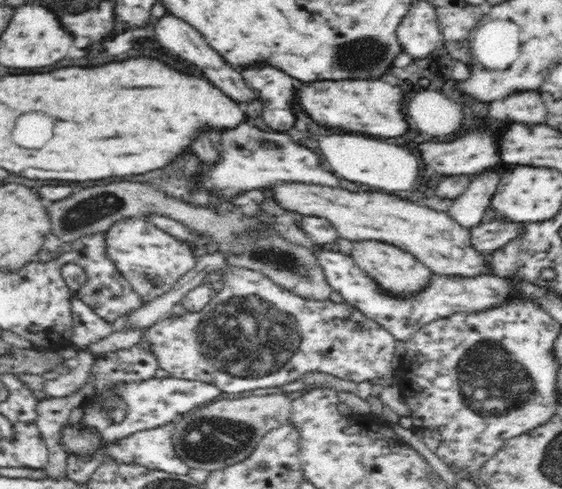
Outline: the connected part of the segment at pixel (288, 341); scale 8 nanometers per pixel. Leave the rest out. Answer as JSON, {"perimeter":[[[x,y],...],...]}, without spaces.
{"perimeter":[[[228,265],[220,277],[224,277],[224,288],[214,295],[203,311],[187,312],[178,317],[170,315],[144,328],[140,342],[155,355],[158,367],[171,373],[172,377],[203,381],[226,393],[242,393],[280,387],[299,380],[304,373],[328,373],[358,384],[396,375],[392,357],[397,339],[346,301],[306,300],[282,289],[262,272],[232,265]]]}

